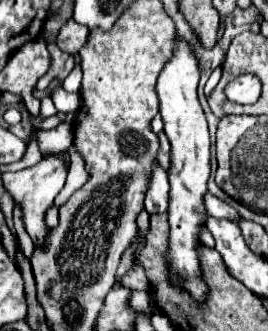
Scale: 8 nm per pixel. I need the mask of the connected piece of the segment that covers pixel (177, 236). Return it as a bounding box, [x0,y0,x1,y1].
[158,38,210,300]

